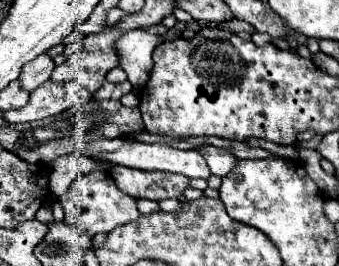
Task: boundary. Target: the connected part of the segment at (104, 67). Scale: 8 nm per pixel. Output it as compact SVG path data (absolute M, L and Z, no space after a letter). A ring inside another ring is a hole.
M106 27L102 33L88 35L82 39L82 53L66 59L54 67L52 81L78 81L86 91L96 93L110 69L118 67L118 55L114 49L116 39L122 35L120 29Z

